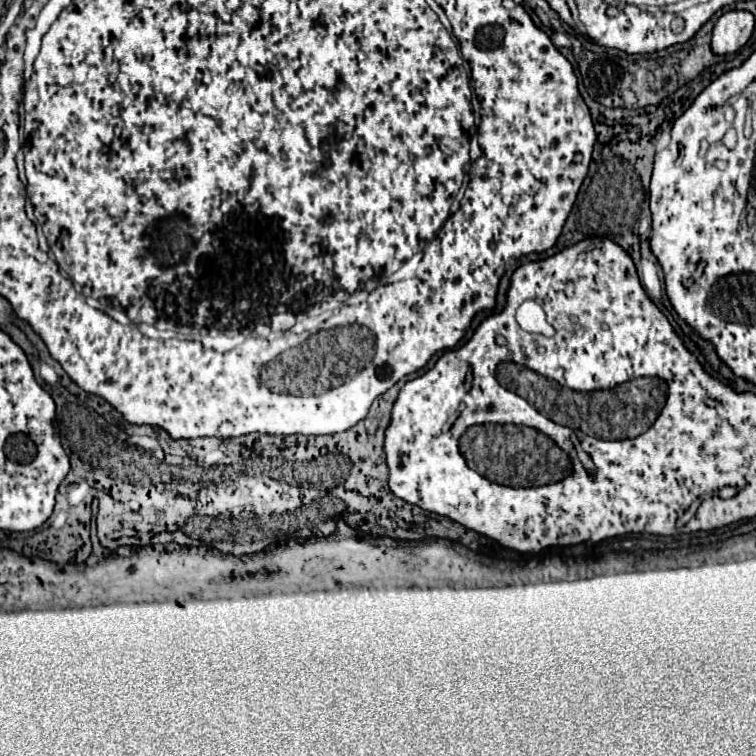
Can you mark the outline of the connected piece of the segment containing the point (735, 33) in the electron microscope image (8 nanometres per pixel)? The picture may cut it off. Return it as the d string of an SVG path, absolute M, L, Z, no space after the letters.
M729 10L723 16L719 16L713 36L711 36L711 48L715 54L733 54L741 46L747 44L747 40L753 34L755 18L747 10Z

